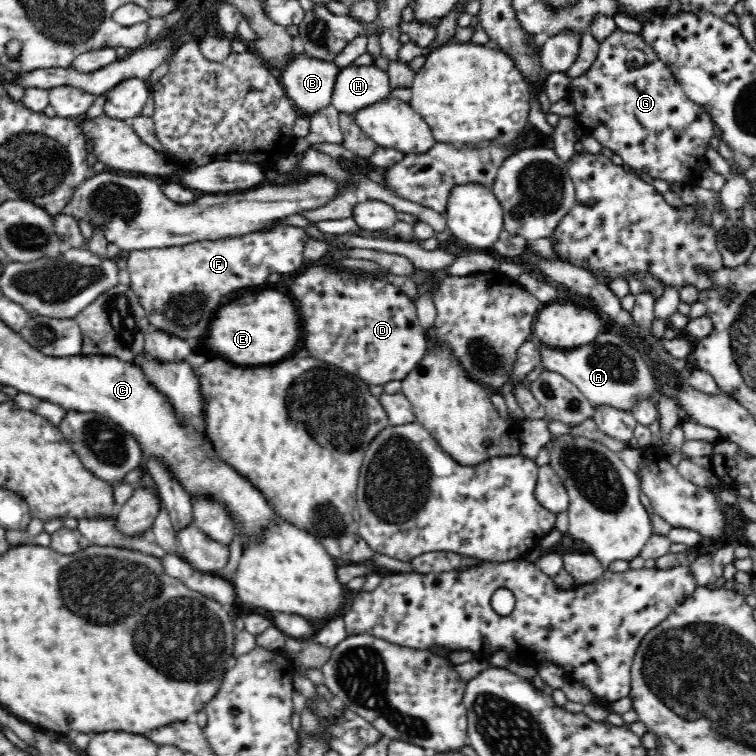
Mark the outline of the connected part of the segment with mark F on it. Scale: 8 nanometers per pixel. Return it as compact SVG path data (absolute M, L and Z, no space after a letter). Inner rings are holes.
M278 224L267 231L248 232L244 236L130 251L129 285L148 313L151 328L187 341L200 340L206 334L204 326L208 326L210 316L214 316L220 304L230 300L232 292L264 286L264 280L273 272L282 275L301 271L308 264L304 259L308 239L302 227Z

